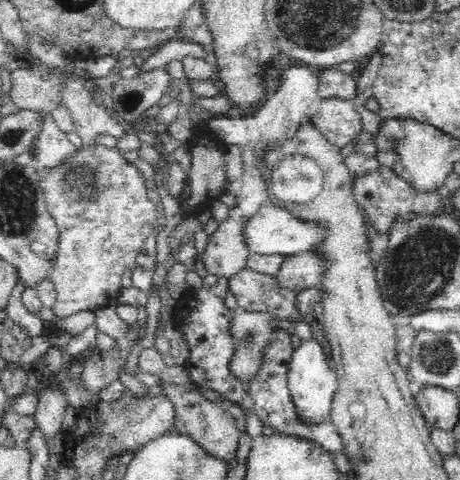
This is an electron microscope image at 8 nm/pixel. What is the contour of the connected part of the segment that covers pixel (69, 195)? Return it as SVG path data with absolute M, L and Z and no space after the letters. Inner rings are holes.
M102 145L80 150L69 162L65 162L65 166L38 173L38 179L49 212L53 213L61 231L55 270L50 280L56 290L52 311L55 316L66 318L82 310L97 310L119 296L124 268L135 268L140 244L156 224L156 202L150 200L146 193L151 184L143 177L141 170L121 156L117 148Z

